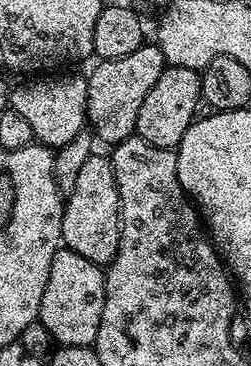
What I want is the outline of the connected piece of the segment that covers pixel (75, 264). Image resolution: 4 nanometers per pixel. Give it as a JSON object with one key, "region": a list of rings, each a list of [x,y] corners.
{"region":[[[67,247],[57,249],[51,258],[51,274],[43,290],[43,302],[39,323],[49,331],[49,337],[61,346],[96,345],[99,334],[99,318],[103,318],[105,301],[105,273],[102,265],[87,262],[83,254]]]}

